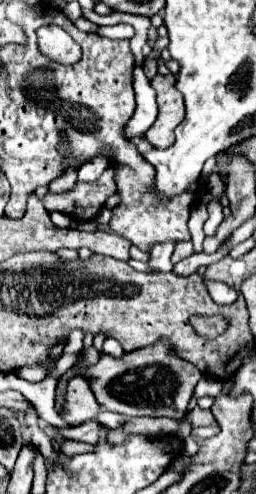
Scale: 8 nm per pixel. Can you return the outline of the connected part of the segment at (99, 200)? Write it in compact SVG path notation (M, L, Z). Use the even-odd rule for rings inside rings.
M109 165L103 171L103 175L93 183L77 181L75 187L71 187L65 193L59 193L59 195L47 193L43 197L43 205L49 213L59 211L59 213L73 217L75 221L85 223L85 221L93 221L97 217L97 213L105 205L107 197L113 193L117 193L115 169Z

